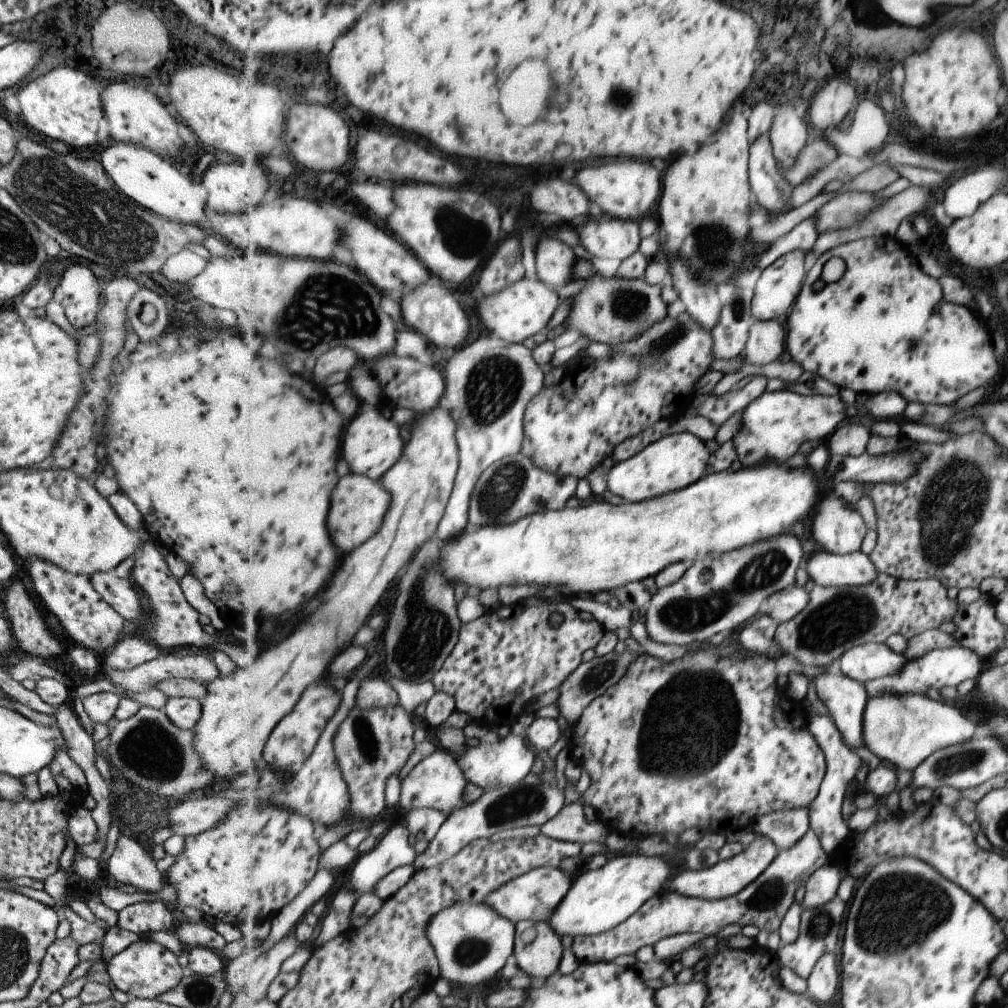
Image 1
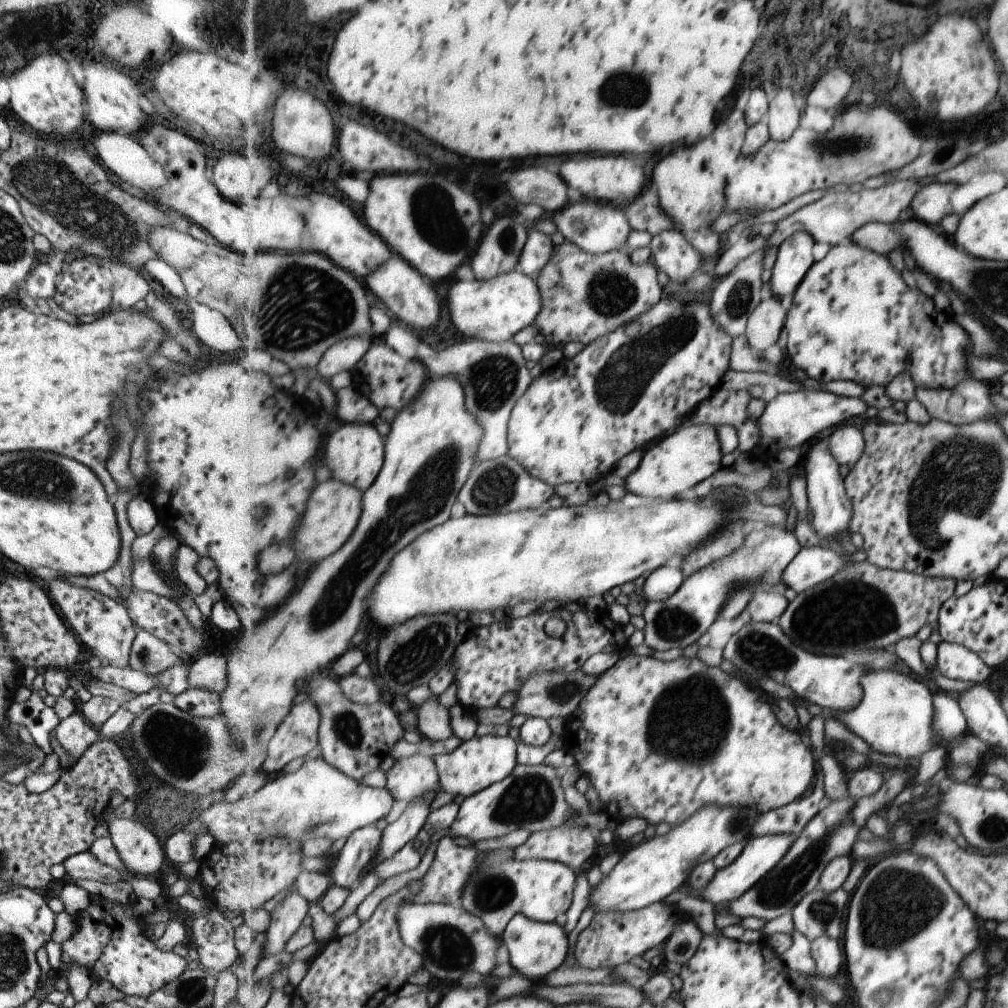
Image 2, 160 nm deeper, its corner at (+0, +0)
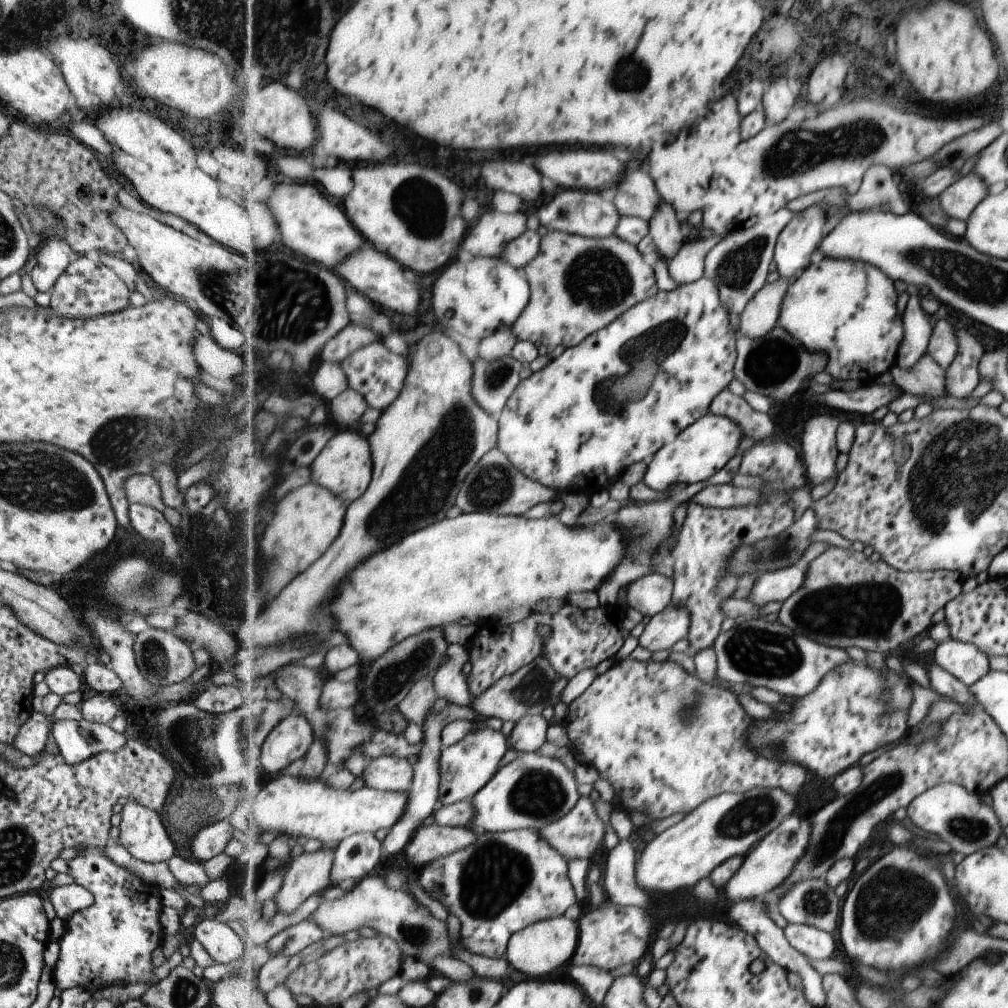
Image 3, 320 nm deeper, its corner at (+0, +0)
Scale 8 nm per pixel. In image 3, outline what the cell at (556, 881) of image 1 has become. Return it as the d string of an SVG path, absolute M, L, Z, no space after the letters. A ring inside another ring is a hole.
M517 829L512 831L481 831L475 832L477 838L473 844L454 852L449 856L444 856L435 859L431 864L426 864L425 867L420 868L420 883L425 892L434 900L440 902L450 914L457 916L461 922L460 936L464 946L469 948L471 952L486 956L492 959L503 958L508 954L508 942L516 932L523 931L524 928L531 926L531 924L539 922L540 920L550 919L553 917L560 917L571 908L573 905L577 905L579 898L576 895L576 889L573 886L572 880L569 878L569 865L568 860L556 849L549 844L549 841L541 834L542 830L532 829Z

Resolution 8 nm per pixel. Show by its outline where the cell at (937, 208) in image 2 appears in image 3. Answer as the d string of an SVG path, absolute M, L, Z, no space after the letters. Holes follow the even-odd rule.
M975 173L963 175L938 194L938 205L947 216L965 221L977 203L987 196L987 187Z

